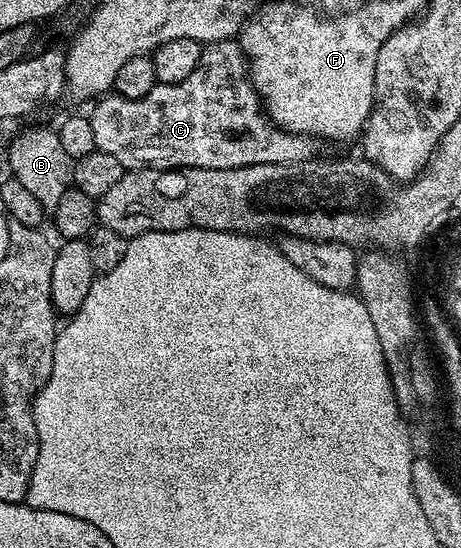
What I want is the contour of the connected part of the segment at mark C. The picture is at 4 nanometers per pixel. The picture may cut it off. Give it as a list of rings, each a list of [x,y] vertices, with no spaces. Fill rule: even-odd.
[[[227,38],[221,42],[207,43],[201,49],[200,63],[186,80],[178,84],[157,82],[146,96],[124,98],[112,92],[101,97],[90,111],[96,149],[116,157],[128,170],[159,168],[170,170],[193,166],[194,168],[246,168],[254,164],[286,164],[306,162],[313,157],[313,139],[306,134],[292,134],[273,124],[262,109],[260,97],[252,86],[239,41]]]

